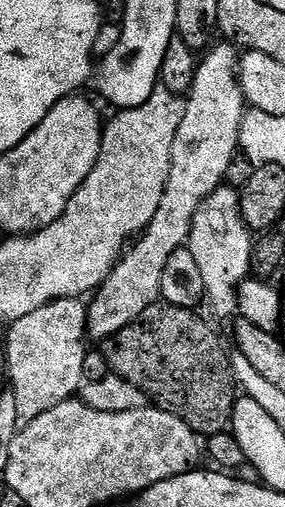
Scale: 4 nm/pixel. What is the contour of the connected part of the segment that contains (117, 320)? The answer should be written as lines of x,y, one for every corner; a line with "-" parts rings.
216,44
206,54
208,57
204,61
202,58
195,66
195,82
185,95
181,127
177,127
173,155
169,159
169,179
165,183
161,203
157,203
157,215
153,215
142,236
124,252
105,283
94,290
90,298
87,337
92,342
102,343
117,335
121,327
129,327
141,311
160,300
161,274
173,251
186,246
197,207
201,207
201,203
205,203
205,199
228,180
227,172
235,161
235,153
237,157
240,152
239,132
245,102
239,86
236,46
222,44

